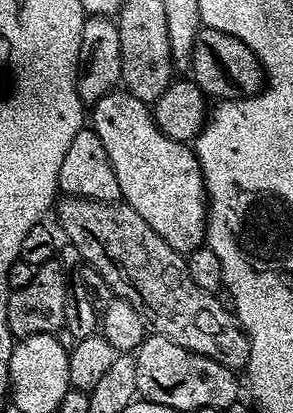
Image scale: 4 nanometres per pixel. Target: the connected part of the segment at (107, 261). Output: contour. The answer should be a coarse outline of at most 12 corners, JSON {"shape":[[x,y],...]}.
{"shape":[[65,196],[70,245],[146,329],[234,370],[249,338],[133,207]]}

